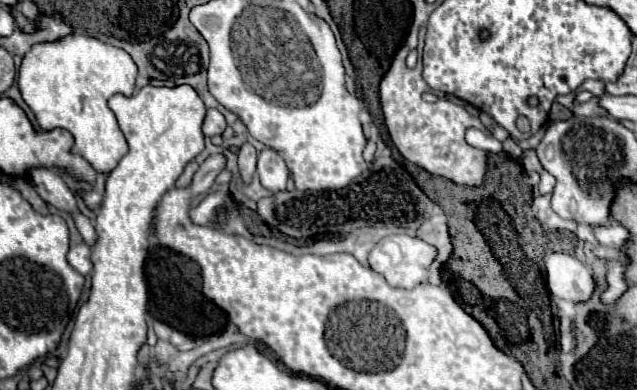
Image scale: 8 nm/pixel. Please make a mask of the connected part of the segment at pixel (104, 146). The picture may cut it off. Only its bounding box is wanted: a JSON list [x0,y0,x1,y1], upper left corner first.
[17,32,137,172]

